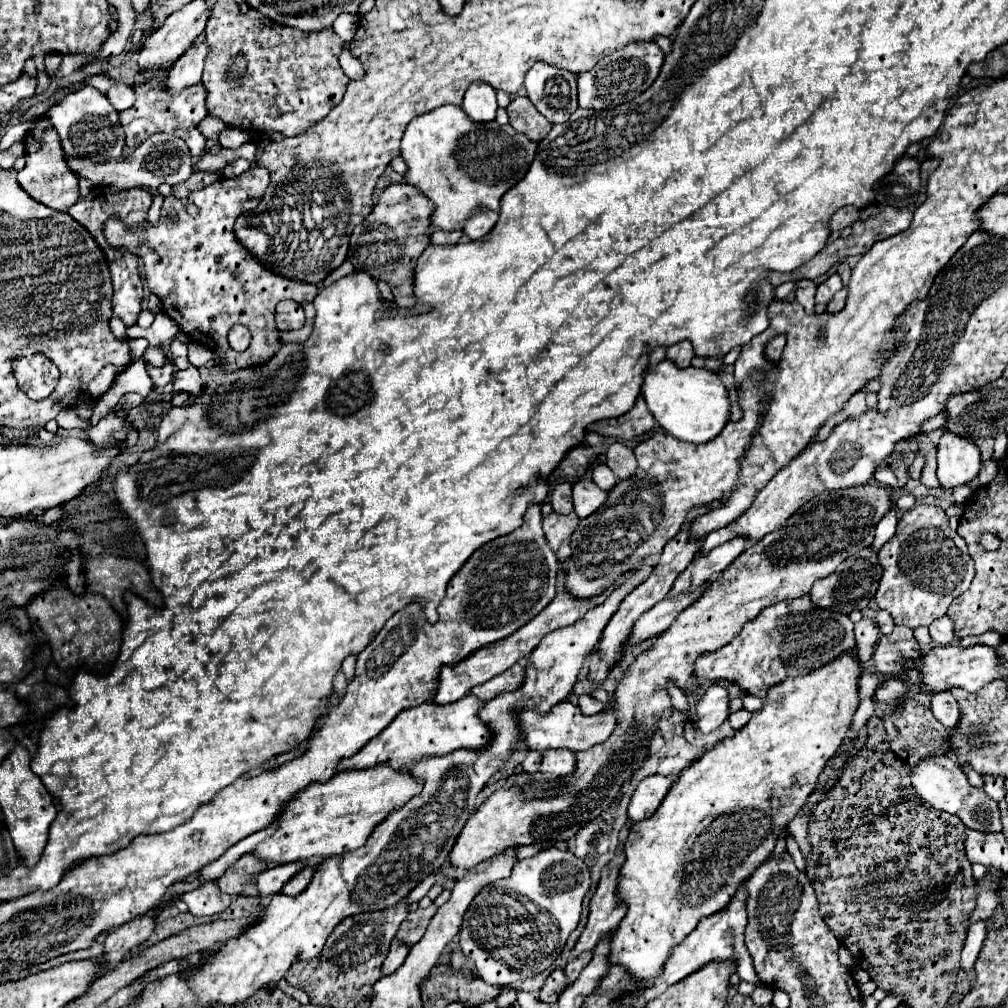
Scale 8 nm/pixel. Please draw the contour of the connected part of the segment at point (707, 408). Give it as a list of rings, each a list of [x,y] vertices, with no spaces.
[[[665,358],[657,366],[643,372],[641,394],[659,426],[667,434],[685,442],[709,442],[729,420],[727,390],[715,372],[709,372],[707,368],[677,368],[671,360]]]

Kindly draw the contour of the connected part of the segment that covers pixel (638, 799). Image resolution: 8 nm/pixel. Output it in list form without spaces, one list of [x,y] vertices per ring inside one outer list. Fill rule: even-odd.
[[[665,776],[643,778],[631,796],[629,820],[637,822],[637,820],[645,820],[645,818],[653,816],[661,804],[661,800],[669,792],[671,784],[673,784],[673,778],[665,778]]]

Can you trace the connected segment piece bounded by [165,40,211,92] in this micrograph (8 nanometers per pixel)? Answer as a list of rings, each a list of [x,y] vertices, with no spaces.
[[[207,40],[191,46],[187,52],[183,52],[183,56],[179,56],[179,60],[169,70],[169,76],[165,80],[167,88],[171,92],[181,92],[183,88],[187,88],[191,84],[201,82],[203,62],[209,52],[211,52],[211,48],[209,48]]]

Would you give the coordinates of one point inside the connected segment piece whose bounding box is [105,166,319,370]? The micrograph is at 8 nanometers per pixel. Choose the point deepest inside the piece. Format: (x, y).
(206, 284)

